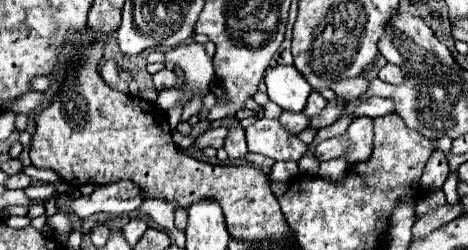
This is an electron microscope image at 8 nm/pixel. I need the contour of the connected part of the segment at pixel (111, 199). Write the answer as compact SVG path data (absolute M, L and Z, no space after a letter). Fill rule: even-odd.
M118 181L112 185L96 187L88 197L68 199L64 193L58 197L58 211L70 209L78 217L90 217L94 213L130 213L144 203L140 197L140 187L134 187L132 181Z

